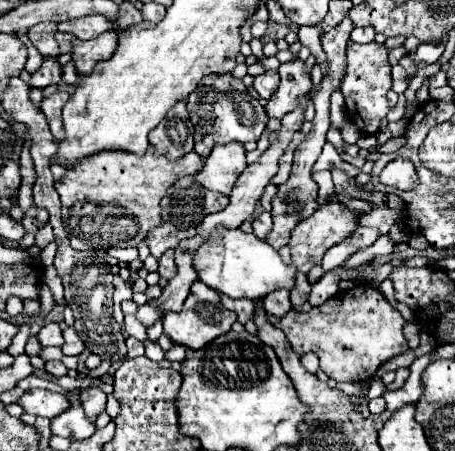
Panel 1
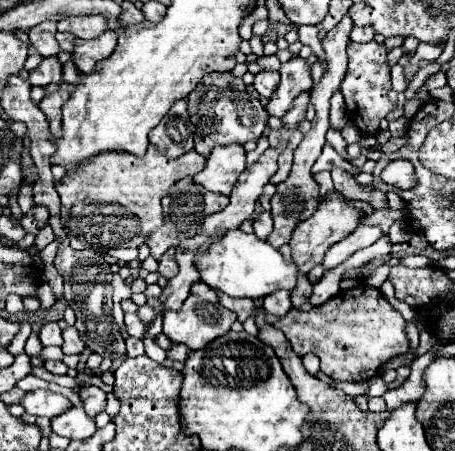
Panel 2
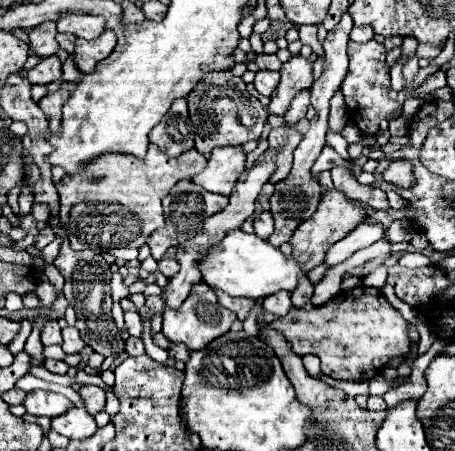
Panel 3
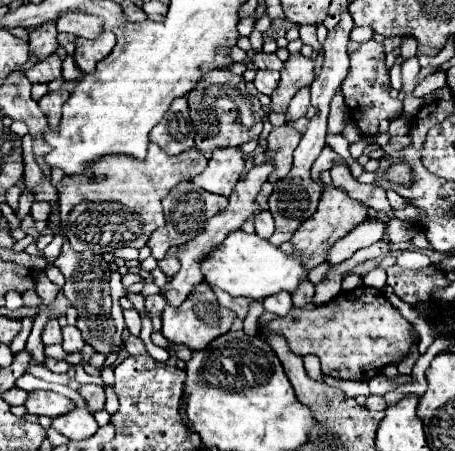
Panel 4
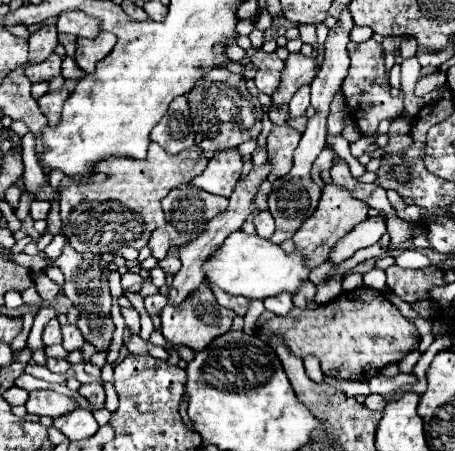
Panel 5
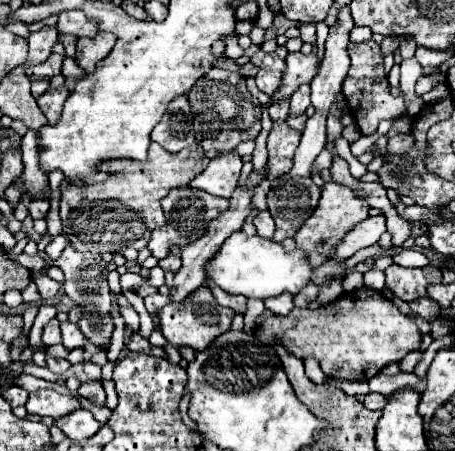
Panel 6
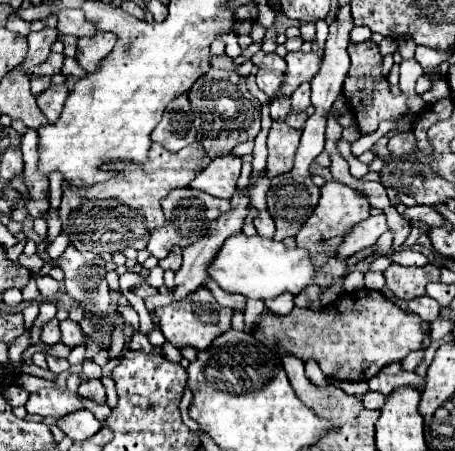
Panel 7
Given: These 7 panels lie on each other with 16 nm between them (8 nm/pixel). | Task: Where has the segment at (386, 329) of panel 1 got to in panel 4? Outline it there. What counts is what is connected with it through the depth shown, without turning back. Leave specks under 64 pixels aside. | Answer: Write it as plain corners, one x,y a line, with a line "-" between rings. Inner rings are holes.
354,288
350,292
340,292
328,304
316,306
314,310
292,308
284,318
272,318
264,322
258,336
262,340
264,332
280,332
290,350
304,358
314,354
322,362
322,372
340,380
370,380
384,366
402,360
408,352
418,346
414,338
414,324
408,322
388,298
374,288

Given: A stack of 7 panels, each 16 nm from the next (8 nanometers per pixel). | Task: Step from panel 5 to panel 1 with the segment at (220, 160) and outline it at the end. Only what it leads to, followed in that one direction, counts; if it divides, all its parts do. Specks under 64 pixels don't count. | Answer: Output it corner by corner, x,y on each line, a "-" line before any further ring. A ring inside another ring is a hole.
224,144
216,146
208,156
204,170
194,176
198,184
206,190
230,194
238,176
246,168
246,150
242,144

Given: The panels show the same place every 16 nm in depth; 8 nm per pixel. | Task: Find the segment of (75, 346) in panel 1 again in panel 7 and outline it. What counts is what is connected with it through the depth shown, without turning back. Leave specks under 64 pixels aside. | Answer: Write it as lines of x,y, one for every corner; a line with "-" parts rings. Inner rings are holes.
66,318
66,320
62,320
62,322
60,322
60,330
62,330
62,342
64,342
66,346
74,348
74,346
84,344
82,330
80,330
78,322
72,322
70,318

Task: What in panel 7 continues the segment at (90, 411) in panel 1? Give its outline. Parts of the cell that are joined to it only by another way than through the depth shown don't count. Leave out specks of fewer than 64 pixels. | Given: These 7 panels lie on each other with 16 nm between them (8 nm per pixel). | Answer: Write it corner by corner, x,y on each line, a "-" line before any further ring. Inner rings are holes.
84,380
78,386
78,394
86,396
86,398
90,398
94,402
104,402
106,400
106,390
104,390
100,380

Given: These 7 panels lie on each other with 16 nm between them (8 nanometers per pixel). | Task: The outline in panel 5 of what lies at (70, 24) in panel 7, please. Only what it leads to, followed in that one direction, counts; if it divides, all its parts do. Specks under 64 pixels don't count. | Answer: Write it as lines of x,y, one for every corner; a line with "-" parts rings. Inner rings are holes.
70,10
70,12
62,12
58,16
58,24
56,24
58,32
64,34
74,34
74,36
84,36
84,38
92,38
100,32
98,20
96,18
88,18
84,12
80,10

